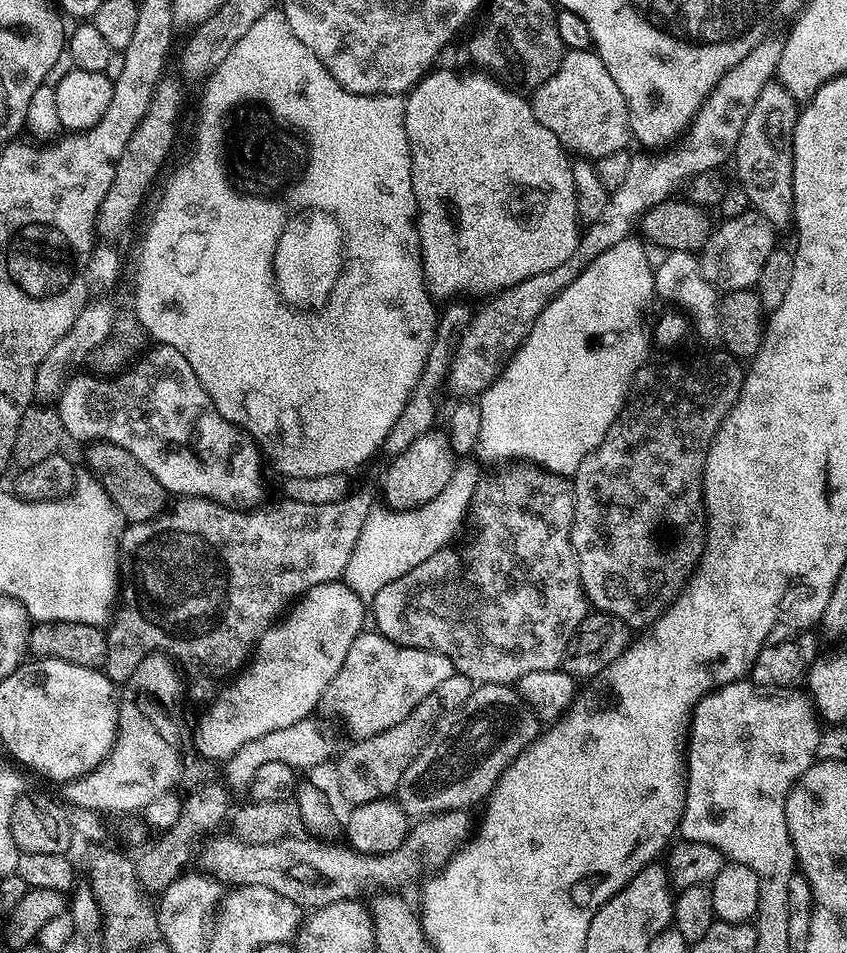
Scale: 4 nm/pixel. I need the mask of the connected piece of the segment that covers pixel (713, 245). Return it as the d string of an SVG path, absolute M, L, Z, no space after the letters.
M747 211L721 225L719 223L698 254L700 273L714 288L724 288L723 291L729 292L755 287L760 281L766 259L775 251L775 229L759 212Z

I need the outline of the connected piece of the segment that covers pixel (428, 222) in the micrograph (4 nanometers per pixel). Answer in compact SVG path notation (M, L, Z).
M432 70L424 75L415 88L407 93L404 101L404 129L410 146L412 178L418 182L421 193L428 192L428 212L421 211L416 217L424 281L428 283L429 294L437 301L448 302L453 298L466 298L462 296L488 298L526 278L534 278L534 274L546 274L546 270L562 266L562 262L566 262L566 258L574 254L582 235L582 225L576 218L576 195L570 156L558 142L558 138L554 138L554 134L550 134L550 130L546 130L546 126L542 126L538 118L534 118L531 103L525 97L523 100L519 91L501 84L499 80L487 74L459 76L456 72L436 71Z

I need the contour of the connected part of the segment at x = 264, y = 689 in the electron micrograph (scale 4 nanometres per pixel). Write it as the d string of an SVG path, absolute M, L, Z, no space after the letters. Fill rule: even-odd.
M340 580L319 584L304 593L266 630L266 634L262 634L246 667L234 682L225 683L205 707L209 708L205 710L200 729L196 732L196 744L201 754L208 760L223 762L246 742L262 738L262 734L271 734L273 730L286 730L286 726L294 726L294 722L309 719L312 711L321 707L324 692L330 682L334 682L334 674L342 670L342 662L346 662L346 654L350 654L354 638L358 638L365 627L364 616L366 620L365 601L360 600L358 594L354 594L354 590Z

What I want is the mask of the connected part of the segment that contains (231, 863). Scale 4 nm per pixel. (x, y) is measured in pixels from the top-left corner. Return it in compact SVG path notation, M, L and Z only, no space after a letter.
M467 811L439 812L437 816L417 819L408 829L408 837L398 850L381 856L358 852L351 846L334 848L316 838L300 840L299 835L278 842L247 844L235 835L213 835L205 839L200 852L199 871L220 881L224 886L266 886L282 898L290 898L301 910L325 908L339 900L354 900L367 888L400 890L418 876L435 873L456 855L461 844L469 837L474 820Z

